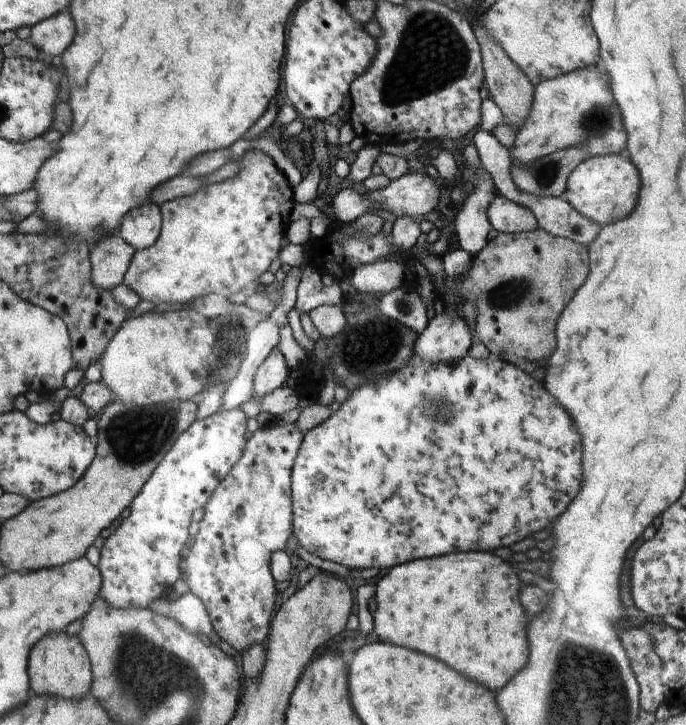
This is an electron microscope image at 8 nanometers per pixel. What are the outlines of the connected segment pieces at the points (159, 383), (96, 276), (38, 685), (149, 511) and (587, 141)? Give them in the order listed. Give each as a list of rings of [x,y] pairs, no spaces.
[[[153,312],[125,320],[102,352],[104,386],[128,408],[148,408],[174,400],[192,401],[202,392],[214,360],[217,336],[213,324],[200,312]]]
[[[116,232],[104,236],[104,240],[96,240],[96,244],[89,248],[90,284],[104,290],[116,288],[123,283],[135,252]]]
[[[56,632],[34,644],[28,660],[30,687],[36,694],[52,694],[64,698],[80,698],[92,686],[91,662],[77,636]]]
[[[240,407],[214,414],[204,420],[196,420],[174,442],[164,459],[156,466],[150,479],[144,484],[140,493],[130,504],[130,516],[118,526],[105,534],[105,544],[100,552],[98,571],[102,578],[99,594],[104,596],[112,608],[147,608],[152,600],[169,596],[172,586],[184,577],[182,548],[186,545],[193,521],[193,513],[203,509],[208,503],[212,492],[230,473],[230,470],[242,458],[246,445],[247,418]]]
[[[599,63],[538,83],[528,120],[522,130],[516,131],[514,146],[509,150],[513,164],[528,166],[542,156],[568,148],[582,148],[587,157],[593,157],[616,153],[624,146],[626,132],[622,128],[620,110],[607,74]]]

